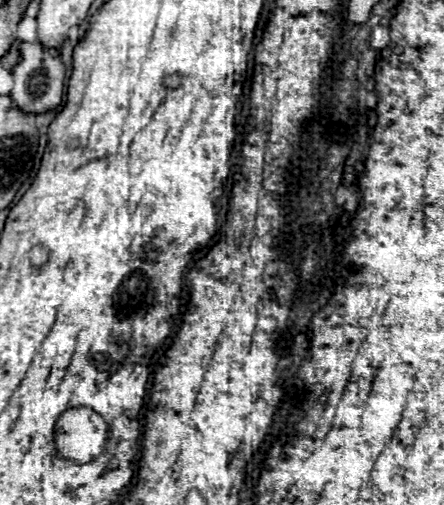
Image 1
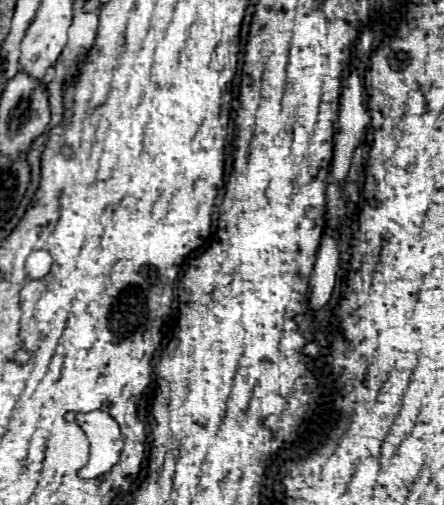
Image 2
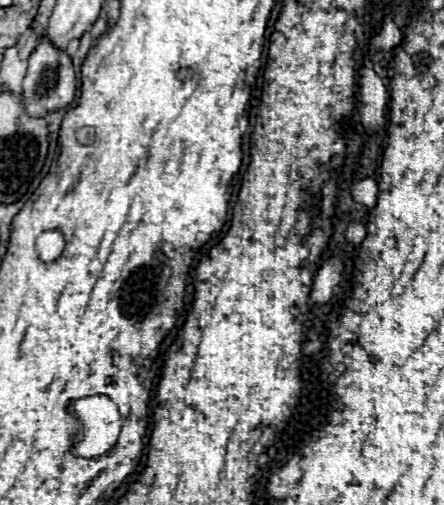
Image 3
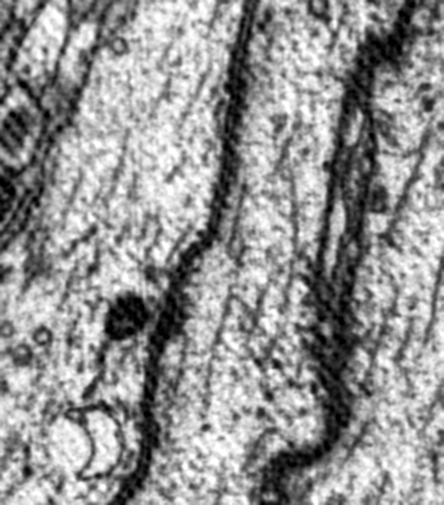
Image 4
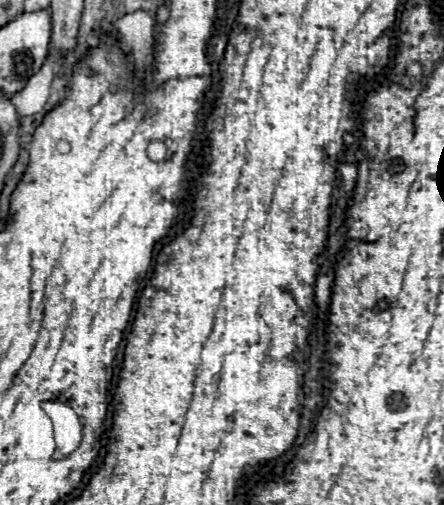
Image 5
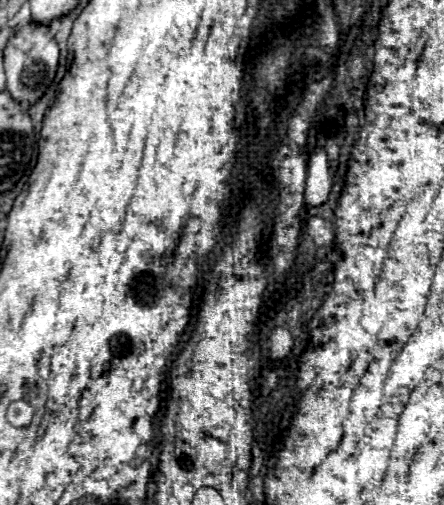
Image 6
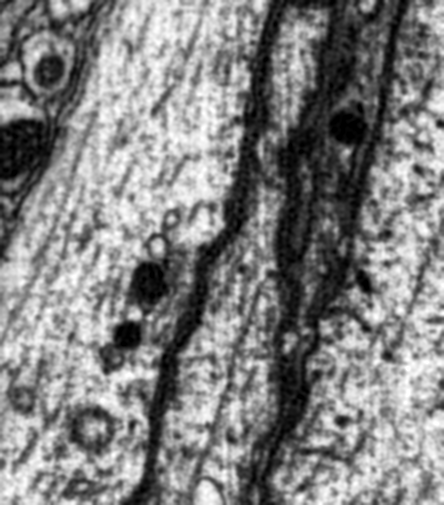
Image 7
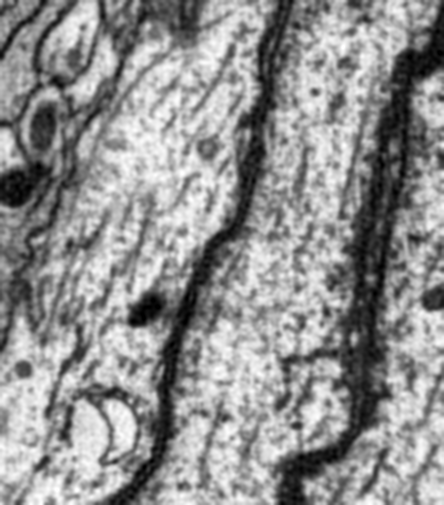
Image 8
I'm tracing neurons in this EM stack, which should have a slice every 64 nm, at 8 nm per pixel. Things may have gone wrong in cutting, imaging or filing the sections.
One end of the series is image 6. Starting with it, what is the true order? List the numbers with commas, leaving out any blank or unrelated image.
6, 7, 1, 3, 2, 4, 8, 5

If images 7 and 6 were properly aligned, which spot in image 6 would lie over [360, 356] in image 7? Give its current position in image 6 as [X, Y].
[355, 356]

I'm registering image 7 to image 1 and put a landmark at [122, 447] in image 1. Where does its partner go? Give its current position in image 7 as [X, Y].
[133, 442]

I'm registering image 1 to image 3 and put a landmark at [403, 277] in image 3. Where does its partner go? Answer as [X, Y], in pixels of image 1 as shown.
[392, 283]

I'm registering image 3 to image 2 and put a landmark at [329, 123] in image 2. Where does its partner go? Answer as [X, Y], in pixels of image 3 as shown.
[349, 122]

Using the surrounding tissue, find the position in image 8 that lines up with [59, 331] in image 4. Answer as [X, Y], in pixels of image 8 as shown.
[82, 315]

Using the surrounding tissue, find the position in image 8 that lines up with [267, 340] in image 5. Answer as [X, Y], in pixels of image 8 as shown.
[319, 335]

